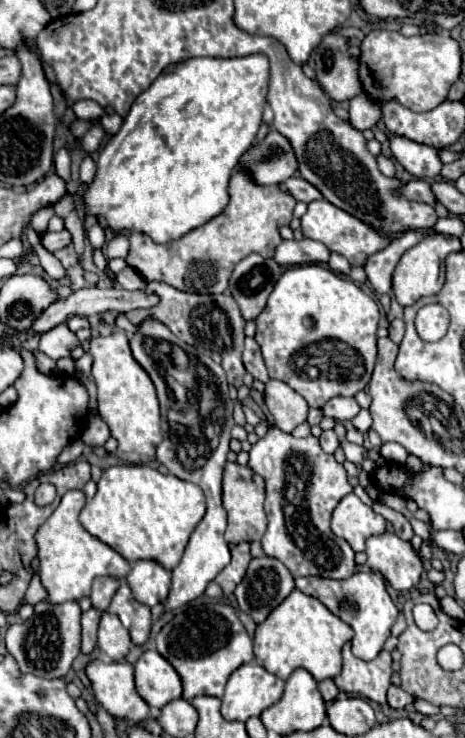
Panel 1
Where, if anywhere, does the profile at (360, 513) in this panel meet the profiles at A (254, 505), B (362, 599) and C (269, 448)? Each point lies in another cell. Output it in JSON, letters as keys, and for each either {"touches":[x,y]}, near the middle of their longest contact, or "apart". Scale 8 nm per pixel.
{"A":"apart","B":"apart","C":{"touches":[332,530]}}

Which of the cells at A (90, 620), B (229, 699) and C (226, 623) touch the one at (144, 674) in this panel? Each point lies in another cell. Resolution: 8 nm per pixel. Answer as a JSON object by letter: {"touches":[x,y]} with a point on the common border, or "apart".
{"A":"apart","B":"apart","C":{"touches":[172,667]}}

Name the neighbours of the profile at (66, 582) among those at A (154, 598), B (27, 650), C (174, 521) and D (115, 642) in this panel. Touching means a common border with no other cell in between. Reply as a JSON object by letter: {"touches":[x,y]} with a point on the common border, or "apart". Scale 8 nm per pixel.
{"A":{"touches":[128,572]},"B":{"touches":[62,602]},"C":{"touches":[100,539]},"D":"apart"}

